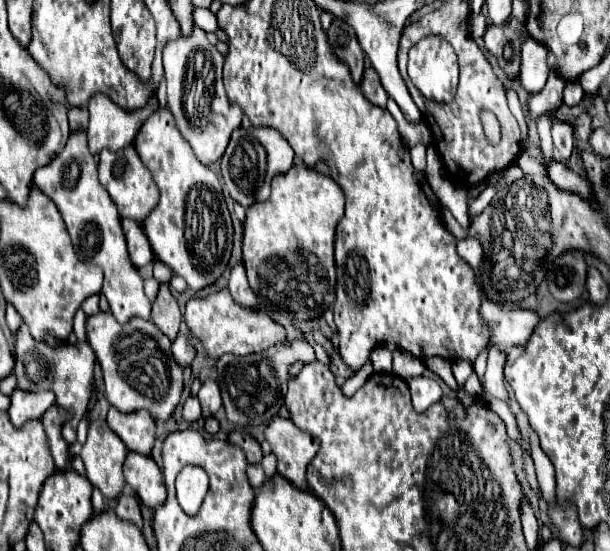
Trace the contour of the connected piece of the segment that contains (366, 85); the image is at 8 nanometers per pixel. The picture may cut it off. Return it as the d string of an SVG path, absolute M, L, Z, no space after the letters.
M370 67L364 71L364 79L360 81L360 89L364 93L364 97L372 103L372 105L378 105L378 107L386 107L388 103L388 95L380 83L380 77L376 75L376 71Z

